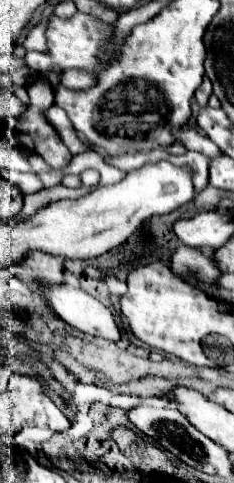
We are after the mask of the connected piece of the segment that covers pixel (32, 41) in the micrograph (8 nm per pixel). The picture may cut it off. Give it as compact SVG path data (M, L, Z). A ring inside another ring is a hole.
M45 21L37 23L35 27L29 29L25 41L23 41L23 46L27 51L38 51L42 53L47 52L47 40L45 37Z

